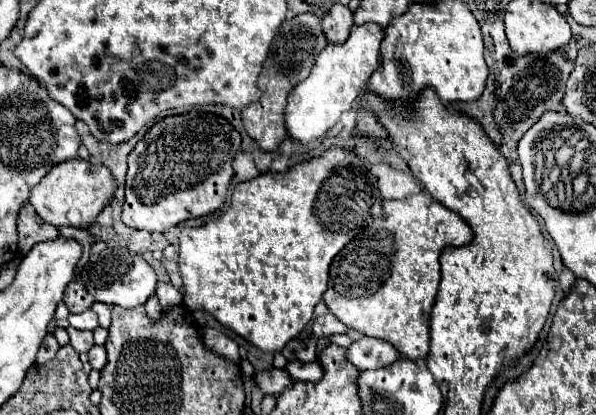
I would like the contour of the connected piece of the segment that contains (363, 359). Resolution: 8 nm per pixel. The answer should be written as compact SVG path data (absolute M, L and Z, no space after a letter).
M364 337L348 347L346 357L358 369L368 371L368 369L380 369L384 365L392 365L392 361L400 359L400 353L396 351L394 345L388 345L386 341Z

